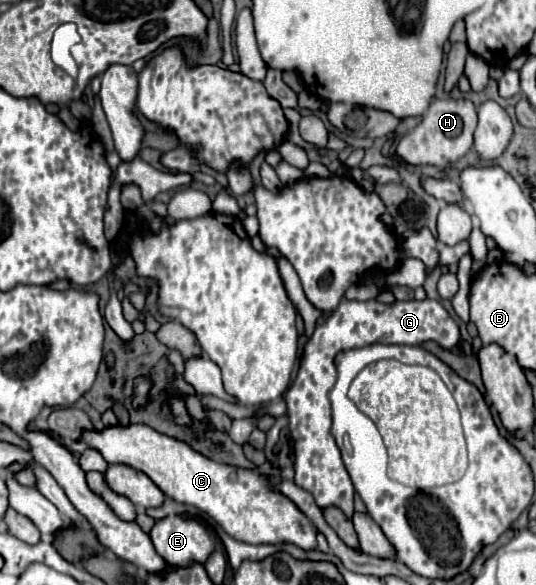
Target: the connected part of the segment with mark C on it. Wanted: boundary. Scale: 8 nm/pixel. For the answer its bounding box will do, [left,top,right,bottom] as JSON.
[83,425,317,551]

